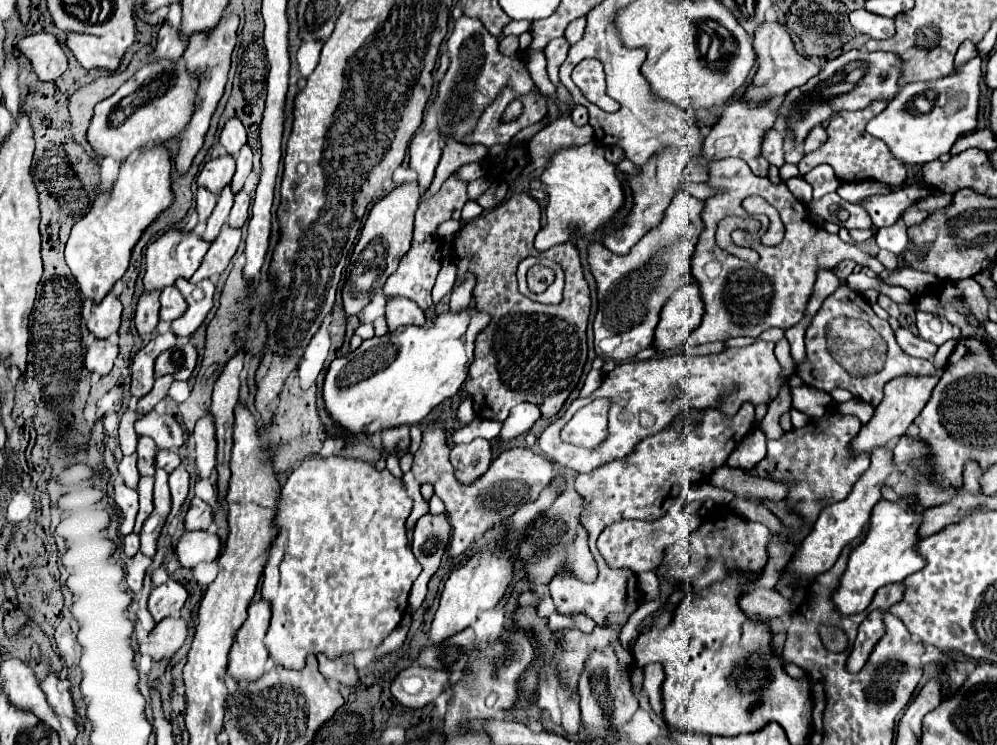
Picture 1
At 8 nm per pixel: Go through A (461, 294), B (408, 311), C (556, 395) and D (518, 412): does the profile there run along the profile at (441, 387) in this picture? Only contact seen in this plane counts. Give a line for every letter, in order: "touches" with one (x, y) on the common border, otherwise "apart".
A: touches (462, 309)
B: touches (408, 324)
C: touches (479, 334)
D: apart

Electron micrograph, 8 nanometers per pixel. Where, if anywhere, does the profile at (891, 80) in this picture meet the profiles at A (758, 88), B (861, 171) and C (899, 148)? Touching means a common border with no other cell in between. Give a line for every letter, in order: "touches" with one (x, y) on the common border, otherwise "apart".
A: touches (806, 81)
B: touches (856, 109)
C: touches (894, 95)

